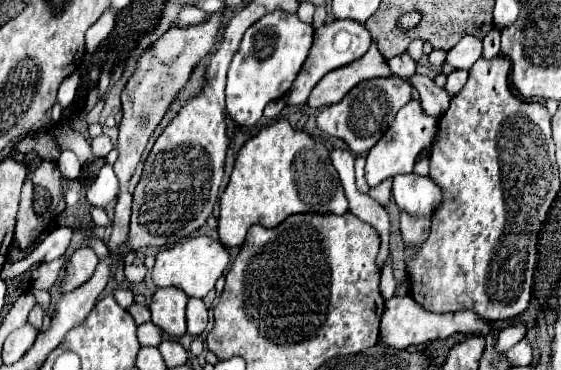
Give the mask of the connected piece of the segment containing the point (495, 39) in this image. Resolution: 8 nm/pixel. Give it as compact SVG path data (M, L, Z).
M493 28L482 40L483 52L482 56L488 60L496 57L500 53L501 48L501 32Z

